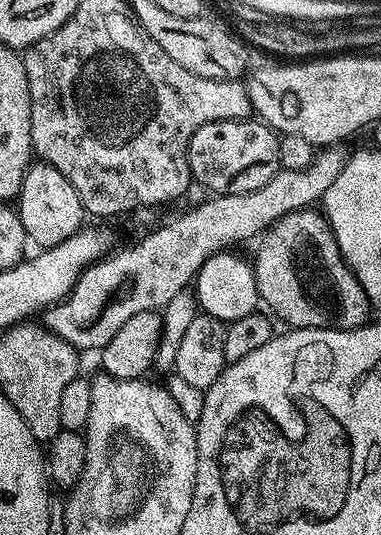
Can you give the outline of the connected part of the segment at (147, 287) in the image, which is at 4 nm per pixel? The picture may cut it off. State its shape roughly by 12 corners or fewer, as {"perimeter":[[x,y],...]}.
{"perimeter":[[322,148],[253,193],[210,201],[118,248],[44,311],[100,351],[164,310],[207,259],[316,206],[343,157]]}

